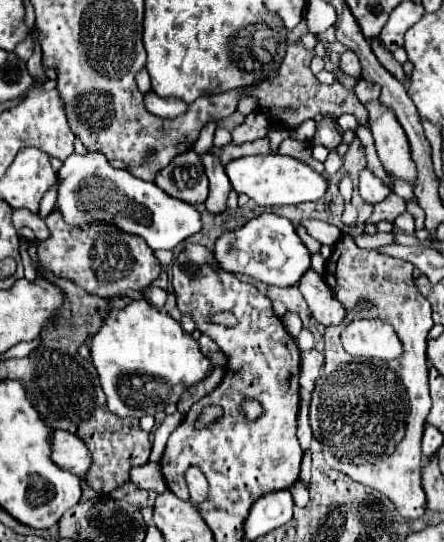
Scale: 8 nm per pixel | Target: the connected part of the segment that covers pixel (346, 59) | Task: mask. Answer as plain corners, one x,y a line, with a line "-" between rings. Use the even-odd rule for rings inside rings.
347,50
341,54
341,62
339,62
341,70
349,76
355,76
359,78
361,76
361,66
359,66
359,60
357,60
357,54
353,54
353,50

